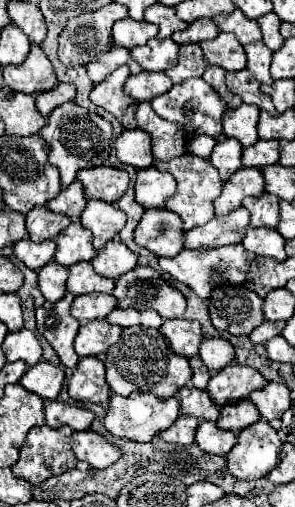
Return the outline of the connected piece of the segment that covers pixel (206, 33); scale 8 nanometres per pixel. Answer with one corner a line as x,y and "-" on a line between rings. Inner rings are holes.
197,19
185,31
173,33
171,39
177,45
183,45
183,43
201,43
205,39
215,39
217,35
219,35
219,29
211,19

